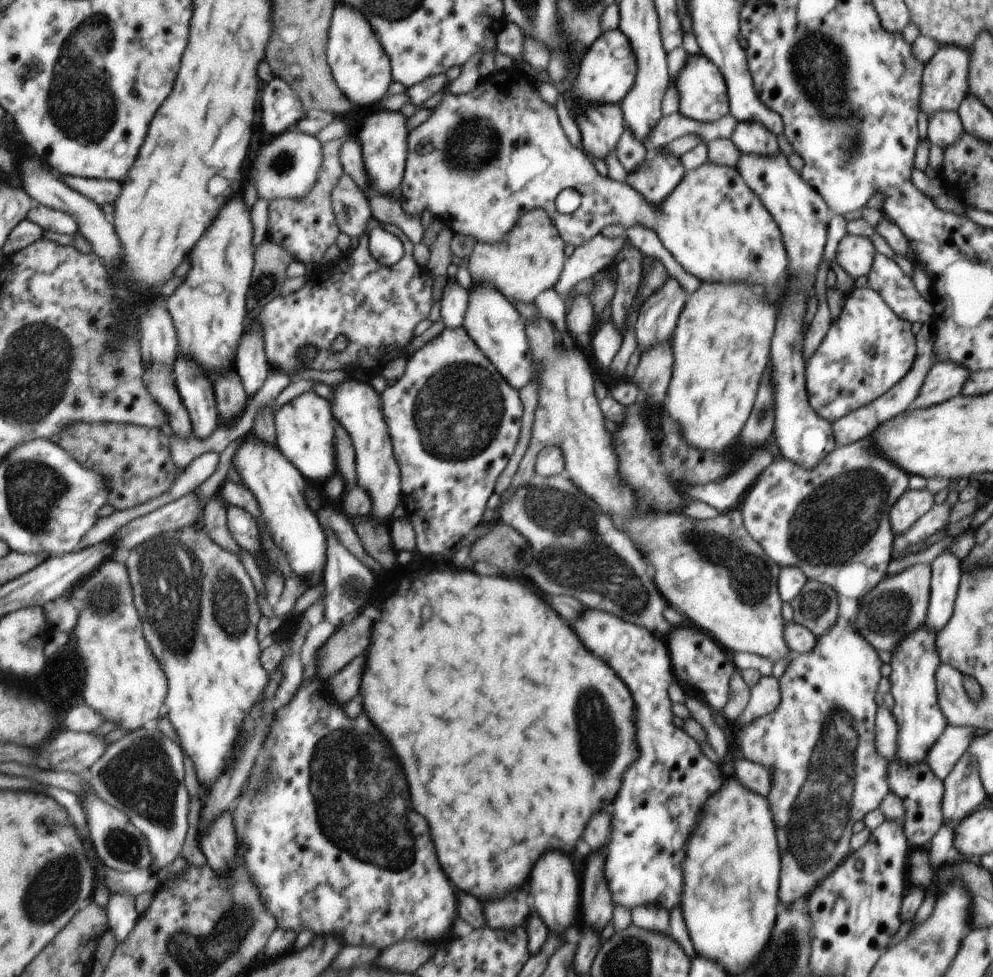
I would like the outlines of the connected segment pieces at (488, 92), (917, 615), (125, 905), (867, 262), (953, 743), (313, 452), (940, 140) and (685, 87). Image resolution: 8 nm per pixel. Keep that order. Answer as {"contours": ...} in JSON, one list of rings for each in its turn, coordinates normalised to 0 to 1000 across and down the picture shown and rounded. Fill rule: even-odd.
{"contours":[[[[517,68],[484,80],[475,94],[455,97],[448,90],[445,95],[447,99],[435,113],[434,119],[411,135],[411,168],[402,203],[408,219],[422,222],[425,215],[431,215],[456,238],[474,242],[478,247],[490,250],[511,245],[523,223],[541,214],[552,218],[569,250],[578,253],[613,229],[623,229],[628,235],[633,231],[648,231],[658,235],[668,254],[702,287],[762,289],[762,293],[770,295],[776,307],[784,309],[791,287],[789,242],[776,218],[741,172],[710,165],[702,172],[690,175],[688,183],[668,208],[657,210],[632,188],[603,179],[595,166],[571,145],[557,111],[543,102],[531,78],[519,78]],[[567,192],[576,192],[584,201],[583,211],[573,219],[563,218],[557,210],[559,201]]],[[[921,577],[917,581],[908,584],[897,592],[891,591],[886,594],[877,605],[869,612],[864,632],[862,633],[863,645],[868,648],[874,658],[880,664],[891,665],[891,667],[901,666],[905,661],[906,655],[911,650],[917,650],[919,646],[925,645],[934,633],[935,614],[938,612],[938,577]]],[[[114,914],[108,926],[111,952],[116,956],[118,966],[126,962],[139,945],[142,936],[136,929],[136,918],[130,914]]],[[[851,240],[844,248],[840,265],[857,285],[862,286],[873,282],[880,264],[881,254],[873,244]]],[[[953,743],[942,762],[934,769],[932,779],[940,793],[950,800],[965,776],[982,755],[979,743]]],[[[312,399],[290,412],[287,412],[278,425],[279,455],[282,462],[295,472],[311,493],[324,499],[328,491],[341,483],[338,474],[338,426],[334,414]]],[[[944,114],[935,119],[933,141],[937,147],[945,147],[949,154],[966,145],[969,135],[970,128],[963,114]]],[[[696,56],[680,79],[680,92],[684,96],[683,113],[686,119],[705,126],[715,126],[734,115],[732,83],[713,58]]]]}

